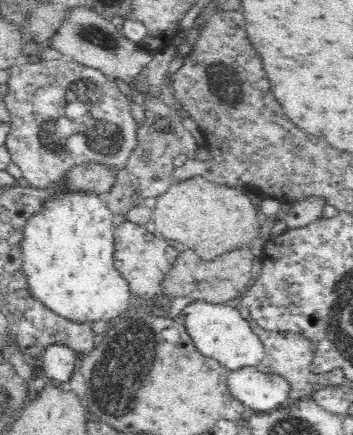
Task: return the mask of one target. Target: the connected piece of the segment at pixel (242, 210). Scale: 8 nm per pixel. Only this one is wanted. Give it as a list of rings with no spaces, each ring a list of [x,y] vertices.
[[[193,177],[185,182],[172,184],[165,194],[161,194],[158,203],[151,212],[151,221],[155,224],[157,234],[166,241],[175,240],[185,248],[193,248],[193,252],[203,260],[212,261],[226,252],[247,246],[260,232],[262,223],[257,206],[249,200],[249,196],[239,190],[226,188],[206,182],[203,177]]]

